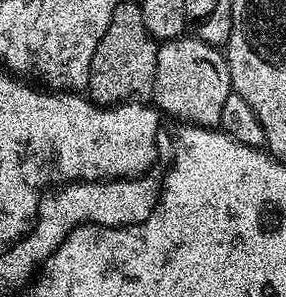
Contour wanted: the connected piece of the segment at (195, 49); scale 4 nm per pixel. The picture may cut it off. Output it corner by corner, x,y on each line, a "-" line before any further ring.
182,35
158,44
151,97
166,118
187,125
202,125
204,129
218,128
223,103
227,103
232,87
228,56
218,46
194,35

